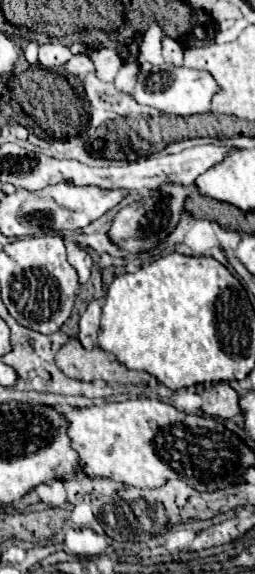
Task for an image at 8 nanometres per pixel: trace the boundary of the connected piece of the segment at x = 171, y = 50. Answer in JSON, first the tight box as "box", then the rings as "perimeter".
{"box":[162,38,184,66],"perimeter":[[[164,38],[162,40],[162,50],[164,50],[164,60],[172,66],[184,66],[184,48],[172,40],[172,38]]]}

